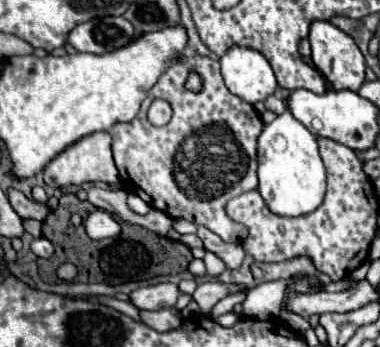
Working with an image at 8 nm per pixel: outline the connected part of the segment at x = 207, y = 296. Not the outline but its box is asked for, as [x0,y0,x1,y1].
[193,282,247,314]

